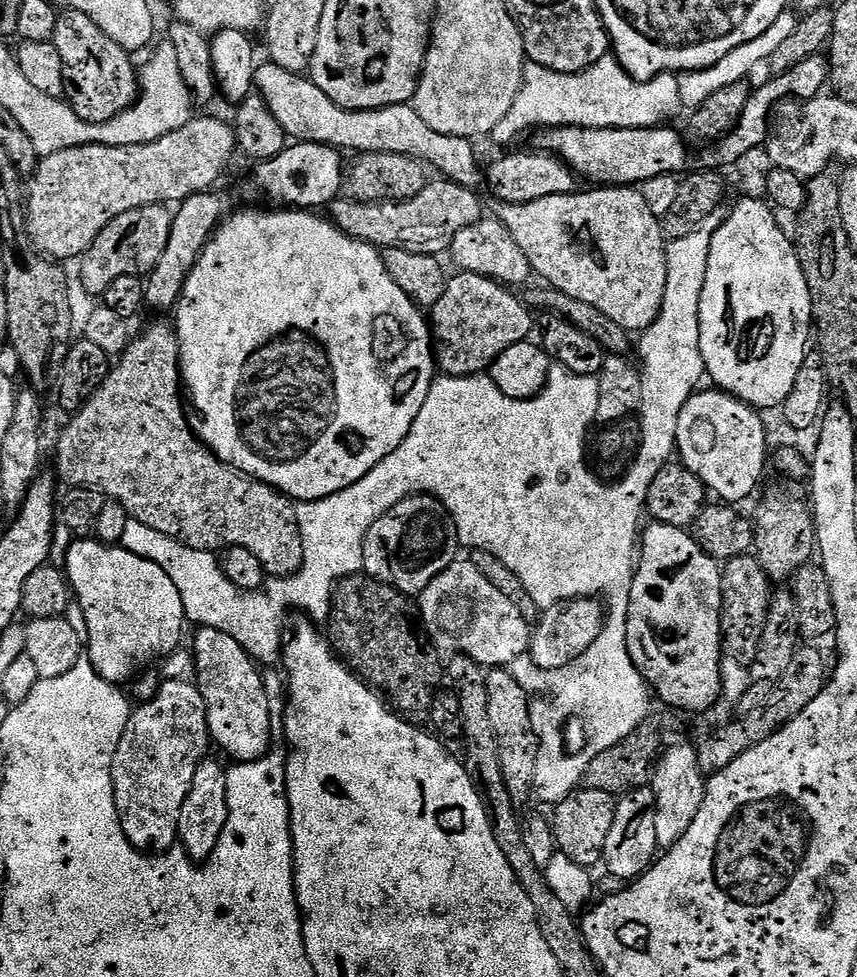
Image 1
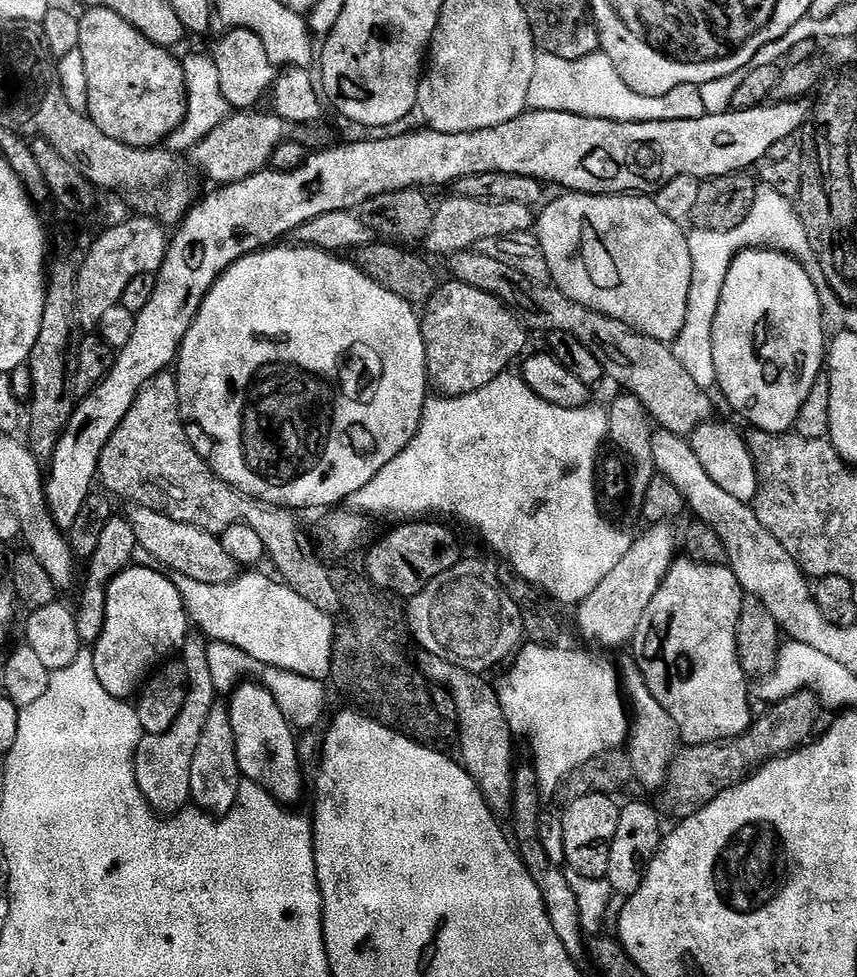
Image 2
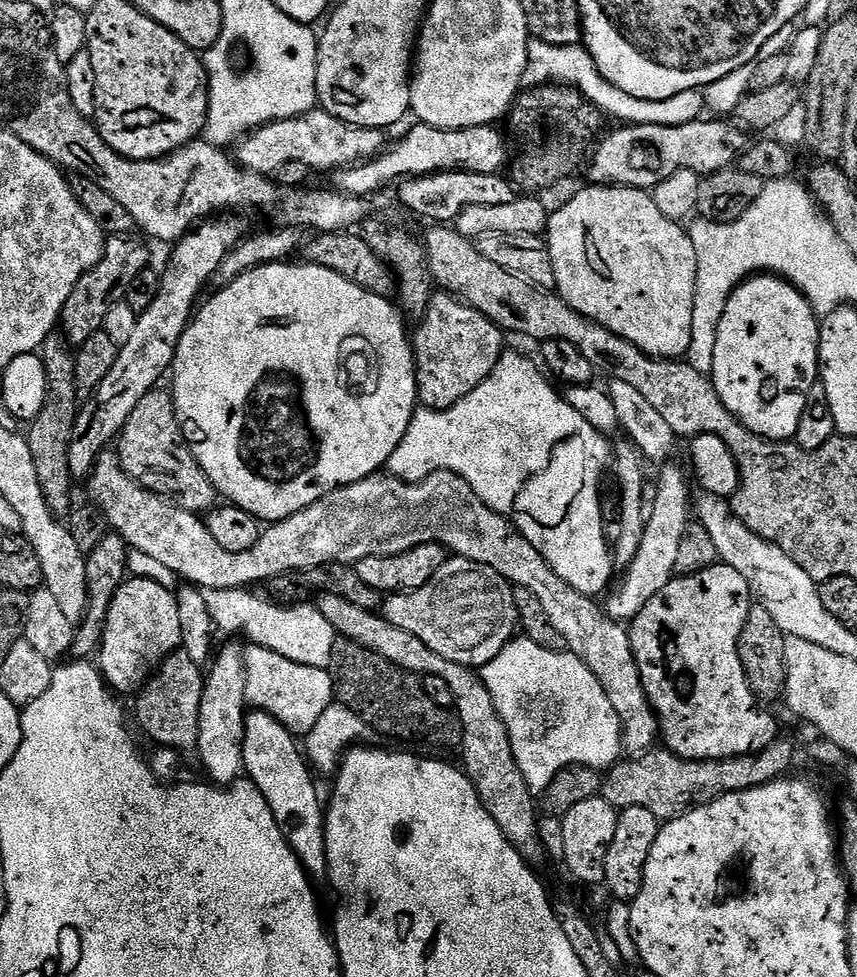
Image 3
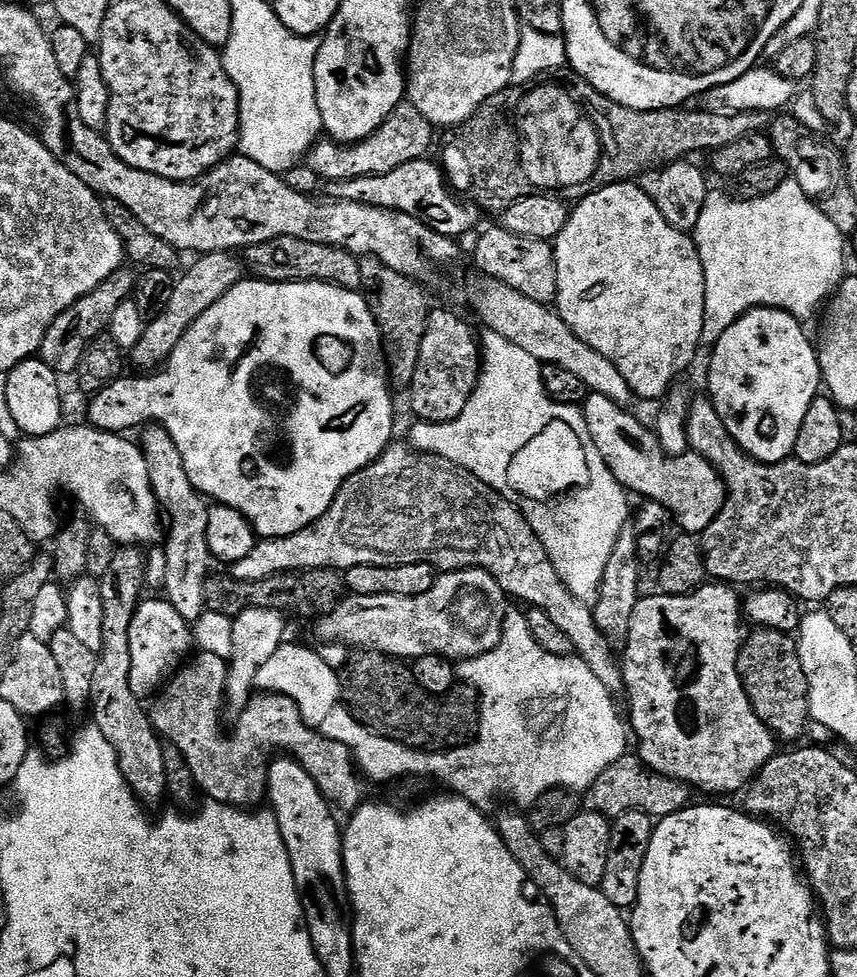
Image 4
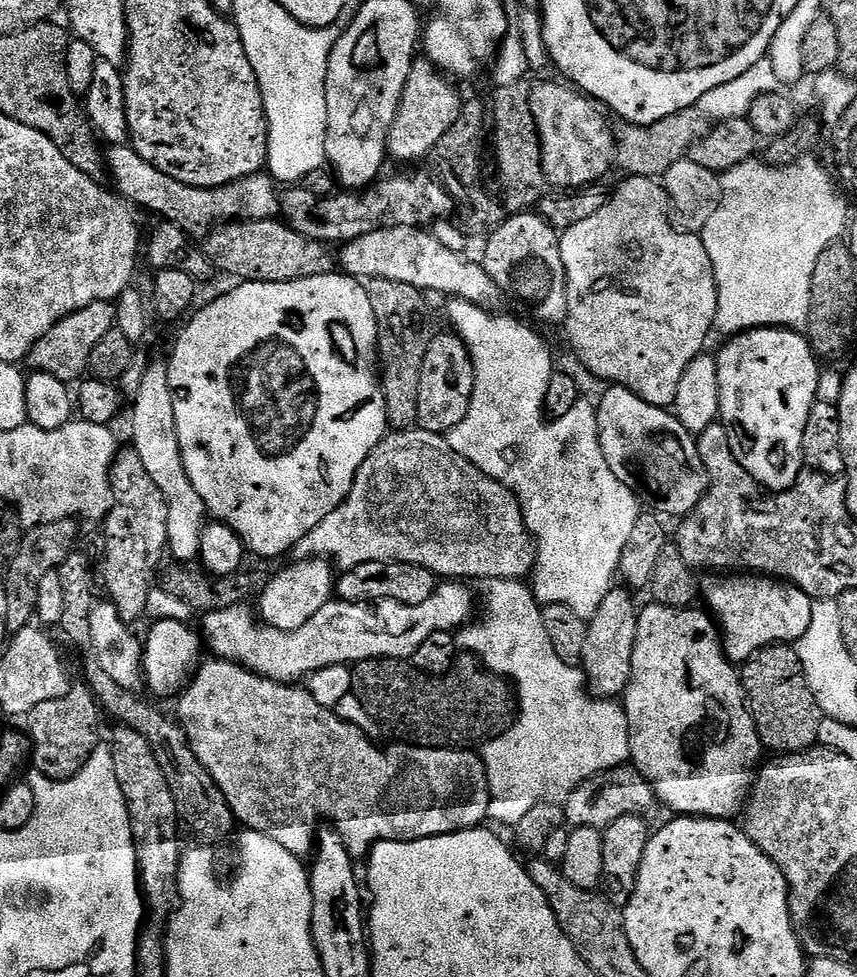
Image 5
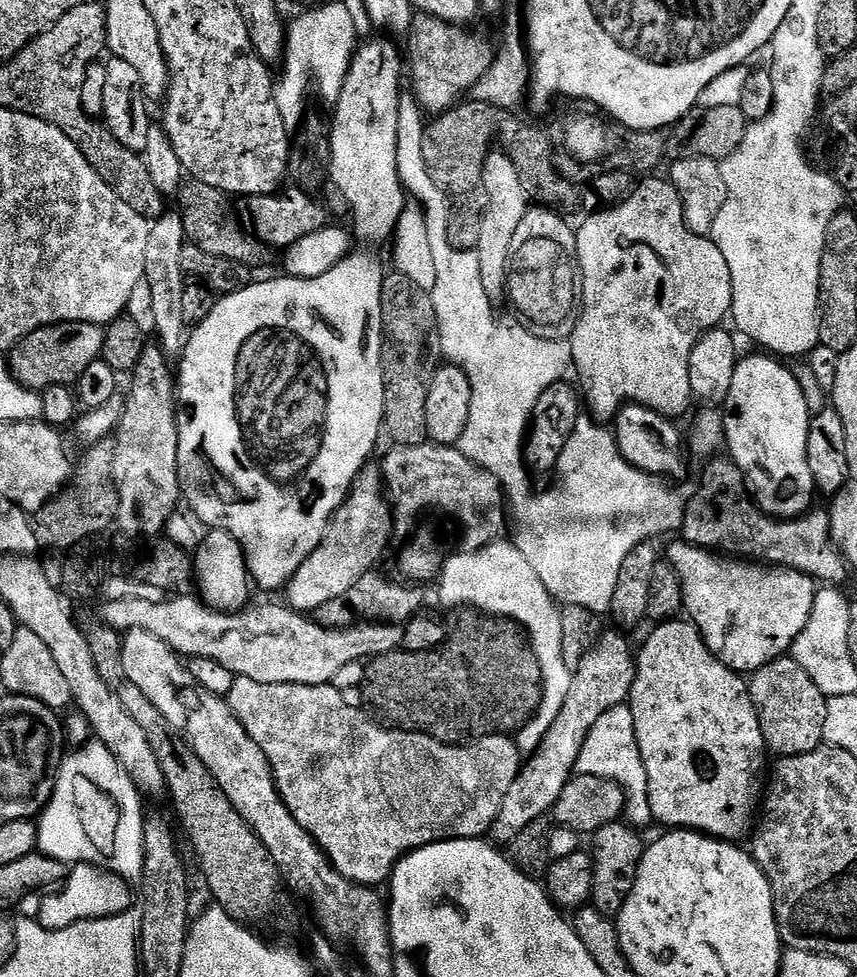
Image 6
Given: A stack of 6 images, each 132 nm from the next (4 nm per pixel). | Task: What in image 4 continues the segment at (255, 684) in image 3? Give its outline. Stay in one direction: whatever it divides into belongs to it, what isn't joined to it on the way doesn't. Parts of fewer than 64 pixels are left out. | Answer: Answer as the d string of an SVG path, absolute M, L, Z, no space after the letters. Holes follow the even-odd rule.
M285 642L274 652L256 675L256 688L266 694L291 698L303 716L303 720L318 728L331 710L341 703L342 681L339 671L328 666L321 653L315 649Z

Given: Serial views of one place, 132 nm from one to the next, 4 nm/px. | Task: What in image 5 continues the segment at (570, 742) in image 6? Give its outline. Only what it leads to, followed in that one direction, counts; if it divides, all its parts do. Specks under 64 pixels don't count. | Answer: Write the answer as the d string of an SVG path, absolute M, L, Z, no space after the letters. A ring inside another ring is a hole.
M614 586L607 592L598 610L587 623L584 643L586 647L579 653L584 660L582 671L587 687L597 698L620 698L628 689L634 658L634 642L638 638L637 618L639 609L630 596L631 591L622 586Z

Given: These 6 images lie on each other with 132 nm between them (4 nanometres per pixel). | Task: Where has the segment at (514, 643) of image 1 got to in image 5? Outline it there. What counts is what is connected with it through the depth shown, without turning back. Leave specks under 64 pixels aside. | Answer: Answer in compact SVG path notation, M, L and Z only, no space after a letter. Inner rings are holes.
M444 582L437 587L435 594L426 598L426 602L418 602L418 606L400 604L396 600L378 600L371 606L368 604L351 604L339 598L329 600L306 626L298 626L298 630L278 630L258 619L257 613L248 609L247 603L235 604L229 608L203 613L204 628L202 640L213 657L228 660L232 664L240 664L265 676L268 680L281 682L300 682L312 673L335 664L355 666L363 660L382 659L407 661L415 654L422 642L425 642L436 631L452 632L467 625L472 616L472 592L467 583Z

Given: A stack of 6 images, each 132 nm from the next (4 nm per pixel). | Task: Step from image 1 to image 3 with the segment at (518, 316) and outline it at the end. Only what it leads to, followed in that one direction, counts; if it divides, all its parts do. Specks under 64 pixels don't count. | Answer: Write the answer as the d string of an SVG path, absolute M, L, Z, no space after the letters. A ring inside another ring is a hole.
M440 290L433 295L419 321L420 329L414 332L414 351L416 354L416 398L425 409L433 412L441 412L466 398L482 382L486 382L488 375L496 368L496 363L506 351L504 339L505 333L490 318L486 318L481 312L475 312L469 304L456 297L448 295Z

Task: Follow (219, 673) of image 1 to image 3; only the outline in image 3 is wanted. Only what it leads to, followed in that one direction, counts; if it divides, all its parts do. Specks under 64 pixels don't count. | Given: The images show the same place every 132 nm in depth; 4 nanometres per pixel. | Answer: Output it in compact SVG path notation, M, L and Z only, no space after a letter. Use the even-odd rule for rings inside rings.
M252 710L244 717L244 766L247 779L266 798L284 840L292 853L300 859L309 877L323 877L328 871L326 834L324 833L325 805L316 793L316 784L310 765L298 743L289 732L268 712Z

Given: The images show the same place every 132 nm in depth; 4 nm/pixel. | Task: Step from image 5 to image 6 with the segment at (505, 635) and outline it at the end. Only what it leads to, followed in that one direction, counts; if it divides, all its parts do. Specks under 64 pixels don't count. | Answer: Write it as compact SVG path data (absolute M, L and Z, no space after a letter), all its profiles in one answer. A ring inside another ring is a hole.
M504 543L462 550L458 556L452 556L449 560L447 557L438 577L440 600L446 607L455 610L475 610L493 618L507 618L513 625L523 629L540 663L545 693L552 694L556 680L565 679L564 660L560 657L566 639L564 619L560 616L557 601L552 599L546 586L542 586L542 578L538 578L530 562L526 562L526 554L522 554L515 543ZM619 704L614 710L602 714L598 722L594 722L594 730L586 738L582 746L582 754L578 754L575 771L582 776L609 776L624 791L626 820L631 827L644 830L647 824L653 823L648 797L648 779L646 766L642 762L642 754L638 750L638 738L634 730L634 714L628 704Z

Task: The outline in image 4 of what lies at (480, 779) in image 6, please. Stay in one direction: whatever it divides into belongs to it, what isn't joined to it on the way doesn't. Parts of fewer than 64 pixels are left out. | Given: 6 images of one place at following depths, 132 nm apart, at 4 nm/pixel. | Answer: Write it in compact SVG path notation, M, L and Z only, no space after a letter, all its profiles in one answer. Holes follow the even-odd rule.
M204 652L201 656L195 656L193 655L181 667L180 671L164 685L159 695L151 701L150 715L152 727L182 754L197 789L203 795L205 792L209 801L246 809L259 805L256 803L265 799L268 790L268 766L279 753L276 751L281 748L284 751L281 753L297 760L304 767L306 774L314 778L314 782L320 787L324 797L337 809L355 810L365 803L366 781L357 769L351 750L342 742L334 742L323 736L315 727L308 725L299 712L299 706L289 697L271 694L253 695L244 711L235 717L236 729L233 730L232 736L223 736L220 733L220 711L223 713L226 708L229 661L225 657L223 660L216 652Z

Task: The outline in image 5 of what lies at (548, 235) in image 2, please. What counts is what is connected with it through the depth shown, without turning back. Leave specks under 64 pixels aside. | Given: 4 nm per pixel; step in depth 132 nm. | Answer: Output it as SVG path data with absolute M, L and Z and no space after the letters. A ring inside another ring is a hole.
M630 176L619 181L616 193L605 199L602 210L598 214L578 222L578 226L570 226L561 235L560 249L562 250L562 266L568 279L568 340L576 351L576 356L600 380L608 380L609 385L625 388L638 398L650 402L659 408L671 409L676 402L678 382L682 382L682 374L686 374L686 366L694 362L694 358L705 351L704 343L708 335L713 335L718 310L718 290L714 278L714 266L710 266L710 254L704 252L704 243L699 235L682 232L670 219L668 195L664 193L663 183L657 182L651 176Z

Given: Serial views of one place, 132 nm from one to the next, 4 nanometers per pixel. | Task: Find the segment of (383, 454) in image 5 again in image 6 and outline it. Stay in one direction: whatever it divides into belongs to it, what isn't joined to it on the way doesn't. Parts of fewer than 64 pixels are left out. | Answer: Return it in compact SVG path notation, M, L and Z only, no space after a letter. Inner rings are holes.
M425 442L418 446L392 446L384 456L382 475L388 503L392 505L392 523L397 537L411 537L417 527L416 519L428 512L445 512L460 523L460 536L464 539L463 547L468 550L485 548L488 544L497 543L504 532L506 520L506 497L504 489L485 468L480 468L470 458L460 452L459 447L446 444Z

